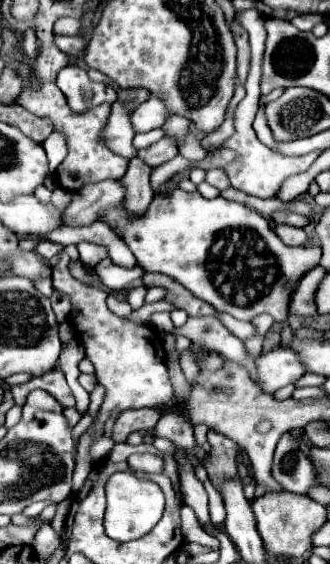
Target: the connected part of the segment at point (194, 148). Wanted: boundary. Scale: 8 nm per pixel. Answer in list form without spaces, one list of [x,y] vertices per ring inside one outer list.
[[[188,133],[184,145],[180,147],[180,155],[186,157],[188,161],[192,161],[192,163],[198,163],[198,161],[202,161],[202,153],[206,153],[206,151],[202,149],[200,139],[194,133]]]

